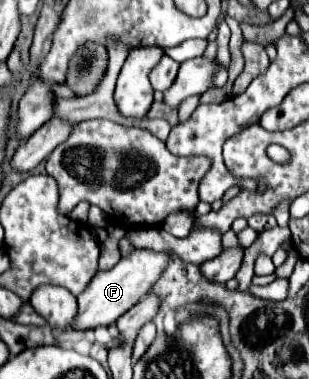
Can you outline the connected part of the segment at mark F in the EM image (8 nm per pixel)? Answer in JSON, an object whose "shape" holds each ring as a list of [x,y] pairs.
{"shape":[[[132,251],[128,257],[122,257],[110,271],[98,271],[88,287],[78,295],[78,313],[76,319],[68,325],[70,331],[88,331],[96,327],[112,325],[120,315],[124,315],[132,305],[136,305],[154,285],[158,275],[166,269],[170,255],[156,251]]]}

